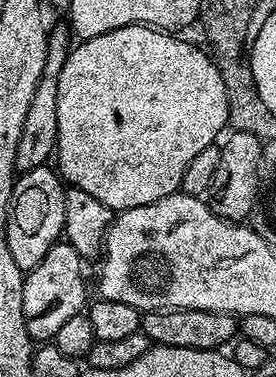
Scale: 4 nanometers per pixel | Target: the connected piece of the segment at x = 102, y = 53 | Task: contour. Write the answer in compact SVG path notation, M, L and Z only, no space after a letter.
M128 25L119 27L115 31L107 31L107 35L95 35L86 41L78 40L70 48L67 59L63 63L63 71L59 71L57 84L57 148L55 150L55 162L57 161L55 169L66 186L87 191L91 199L99 199L99 203L114 211L143 207L147 203L155 203L167 195L178 192L191 159L195 159L199 151L214 144L222 136L221 128L229 125L229 112L227 111L227 91L223 87L217 62L205 49L206 54L203 50L196 49L191 42L180 41L177 37L180 36L169 31L151 29L148 25Z

